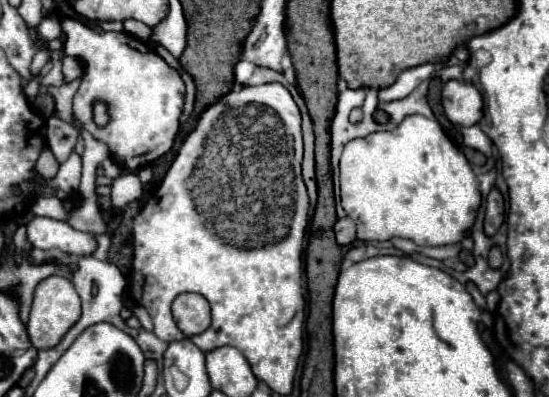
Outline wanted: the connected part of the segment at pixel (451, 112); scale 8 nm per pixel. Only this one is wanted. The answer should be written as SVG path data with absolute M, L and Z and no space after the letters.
M449 80L441 94L445 116L461 126L473 126L481 120L483 100L473 84Z

